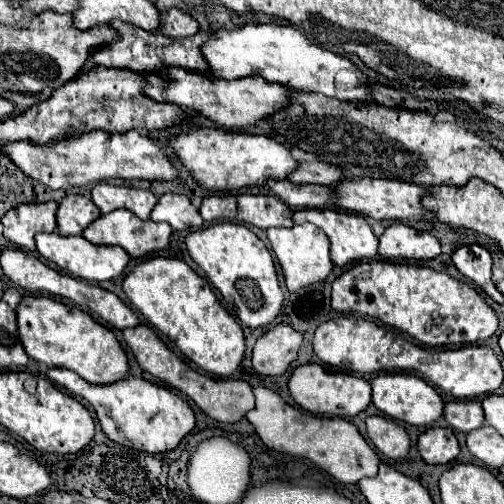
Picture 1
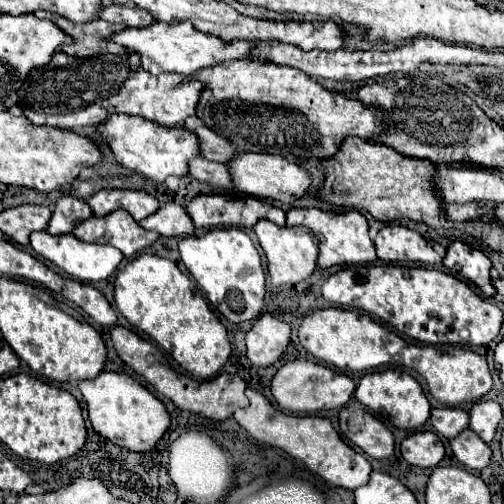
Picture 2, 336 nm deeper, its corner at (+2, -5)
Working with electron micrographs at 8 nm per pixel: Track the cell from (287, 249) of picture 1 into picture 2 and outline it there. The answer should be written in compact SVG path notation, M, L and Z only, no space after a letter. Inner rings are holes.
M262 219L254 225L254 231L258 235L260 247L266 253L268 273L270 273L270 281L274 287L300 283L316 271L316 267L318 267L318 263L316 263L318 243L316 243L316 237L306 227L278 227L272 221Z

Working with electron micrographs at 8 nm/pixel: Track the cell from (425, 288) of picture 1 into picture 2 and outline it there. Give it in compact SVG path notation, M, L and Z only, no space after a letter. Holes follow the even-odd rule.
M358 265L340 269L322 285L322 297L336 305L348 305L372 313L400 333L426 345L486 345L498 337L502 311L480 299L466 283L456 277L426 267L392 267L392 265Z

